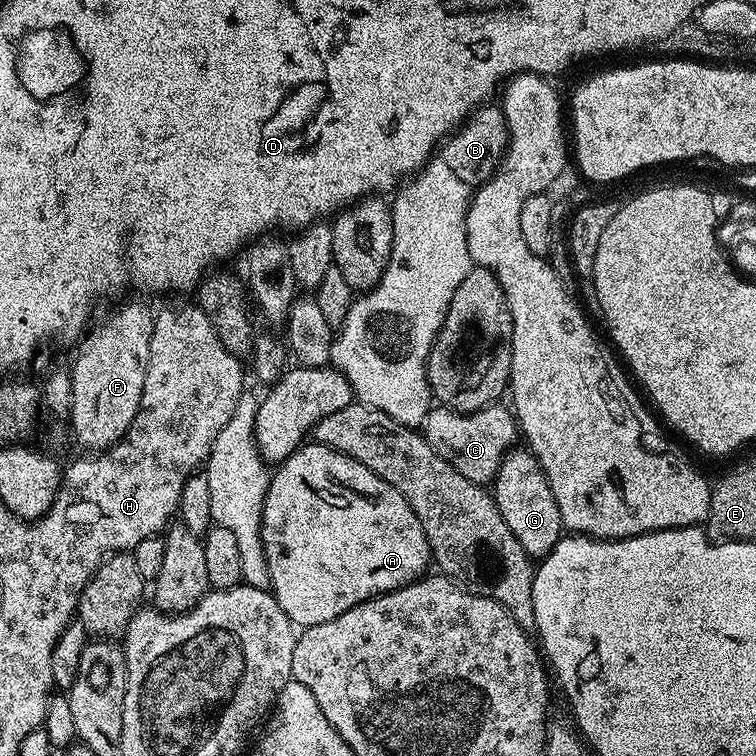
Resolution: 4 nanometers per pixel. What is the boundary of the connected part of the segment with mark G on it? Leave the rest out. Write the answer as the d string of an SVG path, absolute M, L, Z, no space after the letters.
M513 447L505 456L494 481L494 499L506 526L510 526L510 534L518 538L518 546L522 546L528 556L543 558L554 550L565 531L564 523L558 514L558 502L554 502L554 490L550 490L542 466L527 447Z

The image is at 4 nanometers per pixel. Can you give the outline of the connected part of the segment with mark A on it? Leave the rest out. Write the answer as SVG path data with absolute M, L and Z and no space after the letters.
M319 442L308 443L301 443L289 456L284 457L279 467L271 473L268 481L268 493L264 499L264 509L262 510L262 546L272 579L270 591L275 596L278 606L282 606L282 610L286 610L292 623L304 628L322 622L330 622L334 618L338 618L338 614L358 606L363 600L371 600L372 597L380 596L383 592L392 592L395 588L406 587L413 580L421 579L426 572L424 567L430 564L430 553L426 534L422 530L422 522L418 522L414 510L410 510L410 502L406 502L406 498L402 494L398 494L398 490L394 490L394 486L390 486L390 482L378 478L378 474L374 474L374 470L362 466L362 462L350 458L344 452L336 452L333 448L328 448Z

